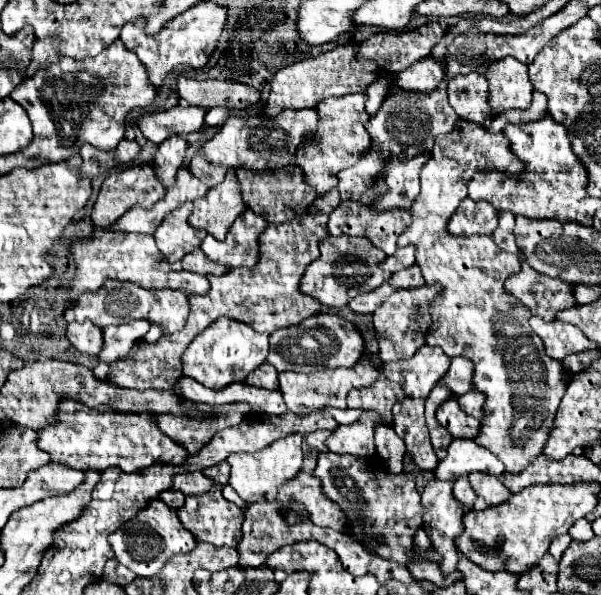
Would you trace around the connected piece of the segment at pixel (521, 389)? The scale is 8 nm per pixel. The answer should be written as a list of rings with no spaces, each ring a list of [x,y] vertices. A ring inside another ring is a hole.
[[[458,121],[452,133],[446,133],[438,137],[432,149],[432,159],[424,165],[420,173],[422,191],[416,197],[414,205],[410,207],[412,223],[406,233],[400,237],[400,245],[414,243],[418,247],[418,265],[436,265],[434,271],[430,269],[426,273],[426,285],[440,285],[442,291],[434,301],[430,303],[430,315],[432,325],[426,333],[426,345],[440,347],[448,357],[462,355],[476,363],[474,373],[474,387],[482,393],[486,393],[486,409],[482,419],[482,431],[474,439],[478,445],[494,453],[498,459],[502,459],[506,473],[520,473],[526,469],[526,465],[542,453],[542,447],[548,441],[550,429],[554,427],[554,413],[562,401],[562,395],[566,391],[566,381],[562,379],[562,363],[554,361],[546,355],[542,339],[530,329],[530,309],[526,309],[516,297],[508,295],[504,291],[504,281],[508,275],[520,271],[520,259],[516,255],[504,253],[498,249],[498,245],[492,241],[490,235],[476,235],[476,237],[454,237],[446,231],[446,221],[456,211],[462,199],[466,199],[466,183],[472,179],[474,171],[482,167],[496,167],[502,171],[518,173],[524,169],[524,165],[510,153],[508,139],[502,133],[486,133],[482,125],[476,125],[472,121]]]

